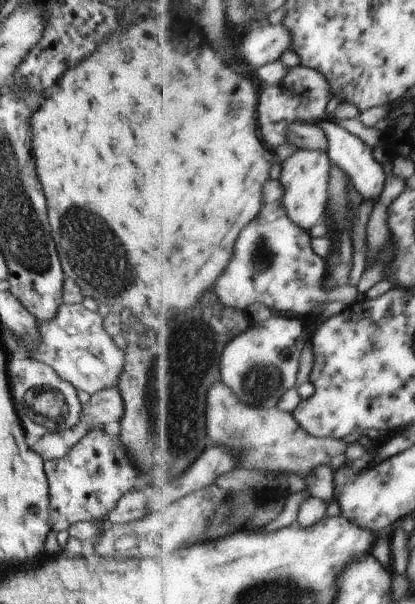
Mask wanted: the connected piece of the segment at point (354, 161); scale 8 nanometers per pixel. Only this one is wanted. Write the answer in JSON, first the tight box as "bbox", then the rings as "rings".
{"bbox":[317,118,390,204],"rings":[[[325,118],[321,120],[321,122],[317,122],[317,124],[319,124],[319,126],[325,130],[325,134],[329,136],[329,156],[333,164],[339,165],[345,172],[349,173],[357,191],[362,194],[367,201],[376,204],[379,196],[381,196],[383,192],[385,181],[390,173],[390,168],[375,158],[374,148],[369,146],[363,138],[355,136],[355,134],[349,132],[347,128],[343,128],[343,126],[337,124],[333,118]]]}

